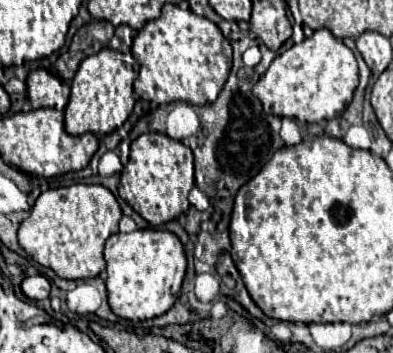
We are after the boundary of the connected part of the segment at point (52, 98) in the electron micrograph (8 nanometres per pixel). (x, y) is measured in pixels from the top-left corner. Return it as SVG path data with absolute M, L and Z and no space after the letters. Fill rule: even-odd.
M44 68L34 70L26 78L26 94L32 108L64 110L70 98L70 84L52 76Z

